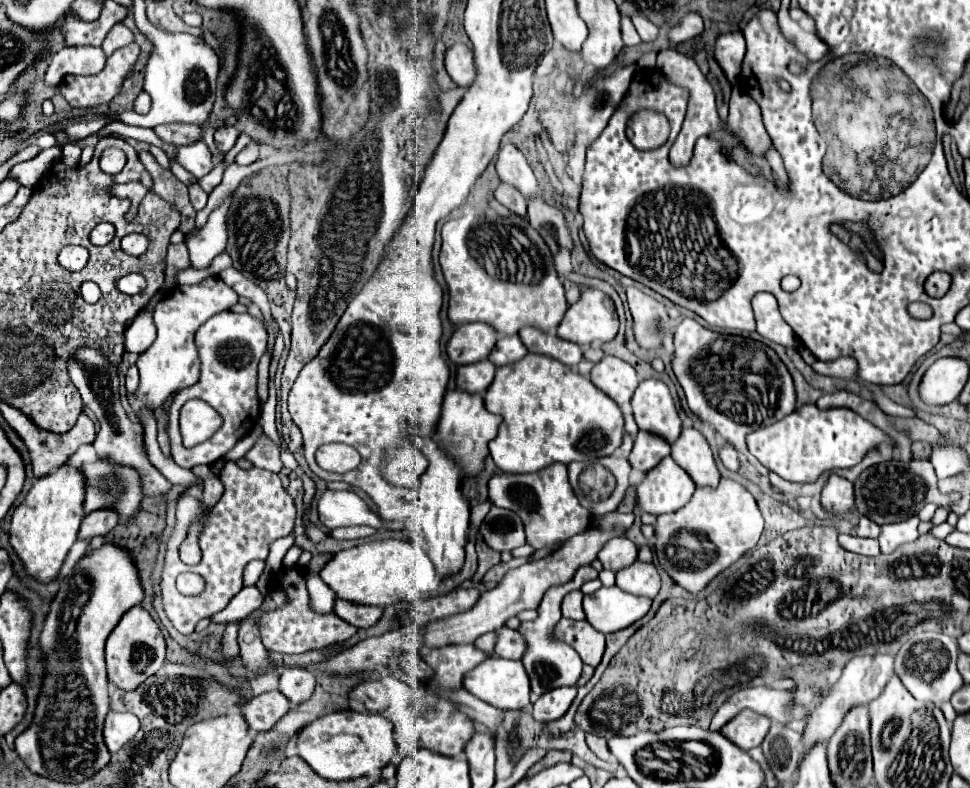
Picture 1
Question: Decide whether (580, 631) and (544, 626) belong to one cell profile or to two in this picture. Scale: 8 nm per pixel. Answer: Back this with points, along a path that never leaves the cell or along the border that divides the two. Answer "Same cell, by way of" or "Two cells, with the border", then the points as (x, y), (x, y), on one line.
Two cells, with the border (563, 618), (556, 626), (555, 635), (578, 652), (583, 665)

